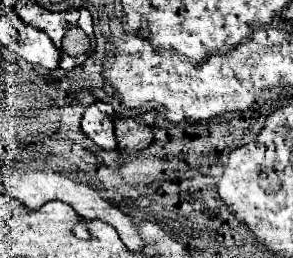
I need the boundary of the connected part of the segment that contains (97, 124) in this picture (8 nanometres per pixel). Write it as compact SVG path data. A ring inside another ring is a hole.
M96 101L92 103L84 117L82 117L82 131L86 137L90 137L98 147L102 149L116 149L116 135L114 135L114 121L116 121L116 111L112 109L110 103Z

